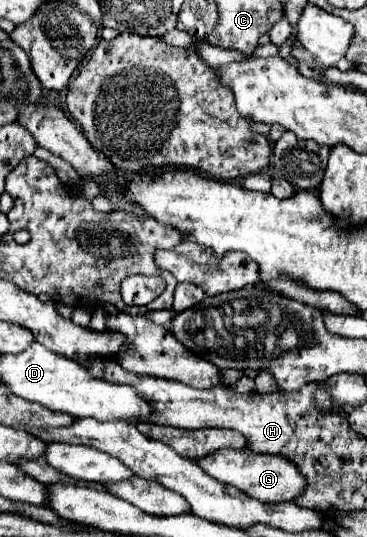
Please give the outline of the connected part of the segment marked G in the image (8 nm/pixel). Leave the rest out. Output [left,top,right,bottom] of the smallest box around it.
[195,449,301,503]

